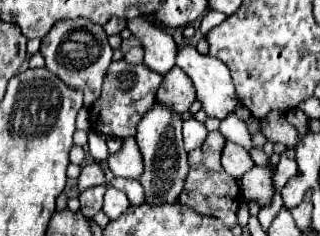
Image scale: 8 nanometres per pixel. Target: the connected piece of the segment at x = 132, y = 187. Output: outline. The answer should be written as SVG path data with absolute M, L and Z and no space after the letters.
M115 177L113 183L111 183L111 187L121 189L121 191L129 197L131 205L139 205L139 203L143 203L143 185L139 185L139 181L135 181L135 179Z

